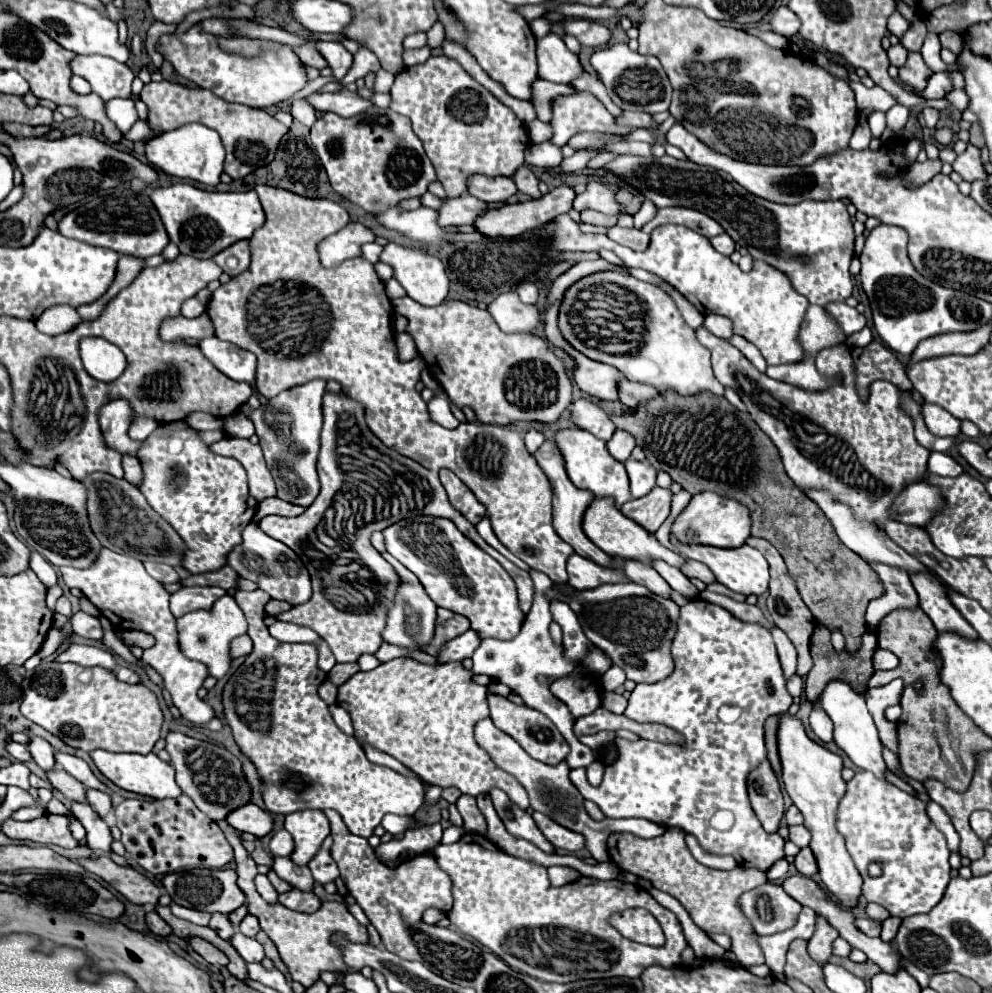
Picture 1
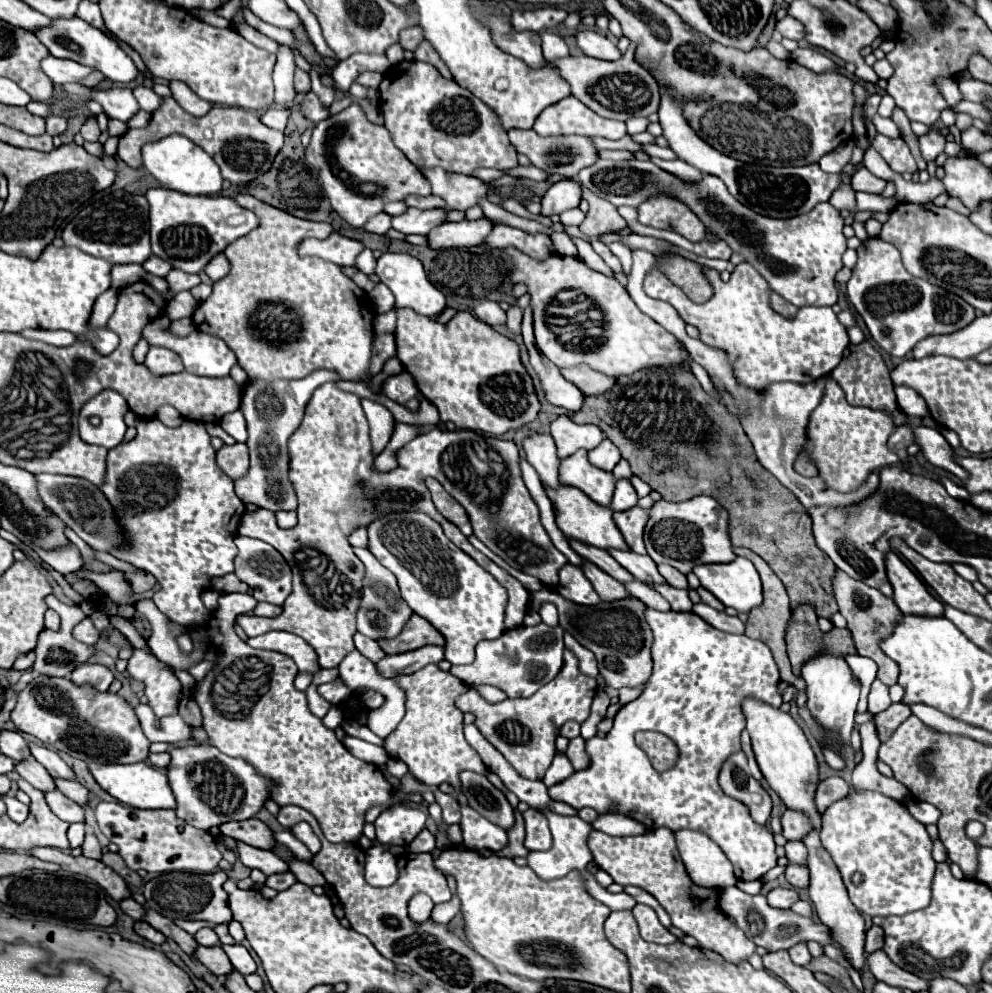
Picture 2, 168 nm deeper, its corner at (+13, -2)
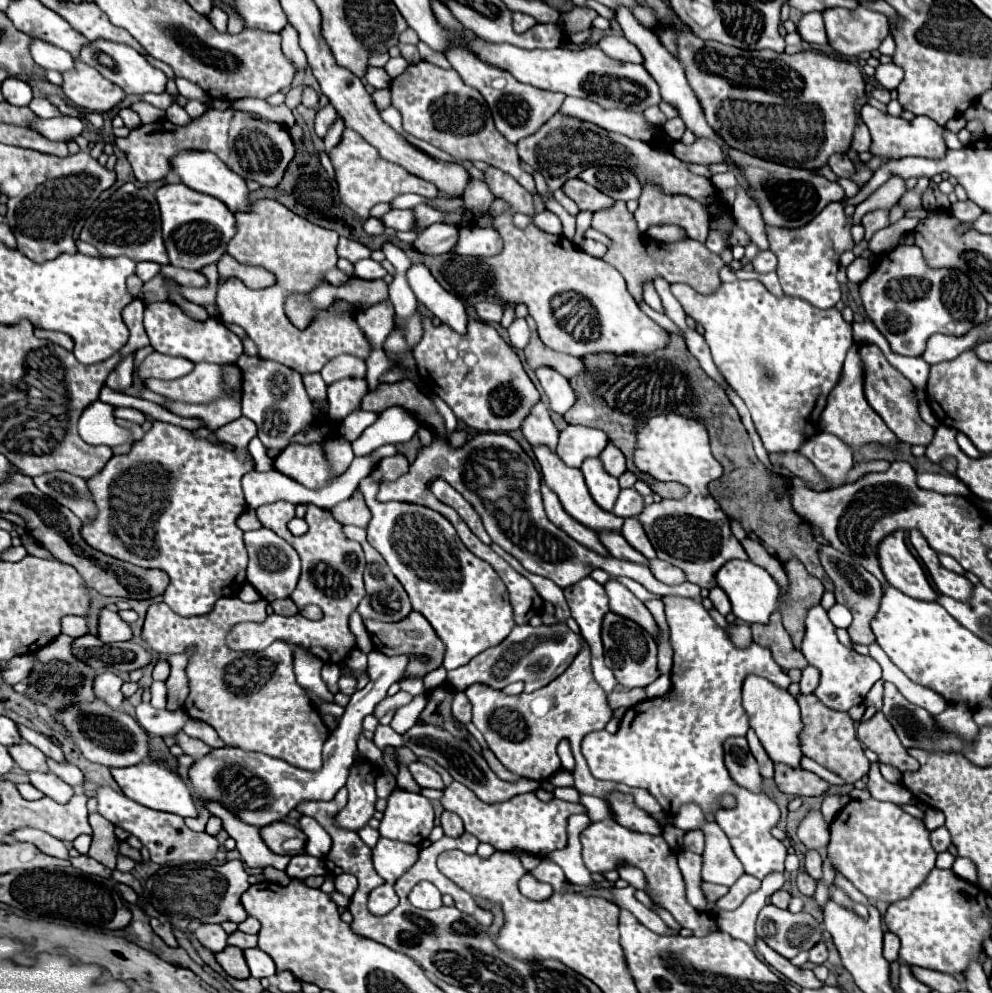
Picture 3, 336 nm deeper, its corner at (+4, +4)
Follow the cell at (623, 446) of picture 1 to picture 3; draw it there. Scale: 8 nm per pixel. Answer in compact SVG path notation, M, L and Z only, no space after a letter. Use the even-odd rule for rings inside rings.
M609 442L609 444L605 446L605 450L601 452L599 460L601 460L605 472L611 474L611 476L615 476L615 478L619 478L619 476L625 472L625 456L623 456L621 450L615 448L611 442Z

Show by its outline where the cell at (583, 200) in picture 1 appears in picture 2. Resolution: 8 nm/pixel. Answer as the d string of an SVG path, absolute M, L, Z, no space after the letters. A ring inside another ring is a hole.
M572 208L572 210L566 210L560 214L560 222L564 226L578 226L582 220L584 220L584 212L580 208Z

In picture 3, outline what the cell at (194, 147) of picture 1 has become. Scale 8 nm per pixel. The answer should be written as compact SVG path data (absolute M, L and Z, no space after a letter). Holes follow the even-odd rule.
M179 152L173 160L173 172L179 174L181 182L187 184L189 188L209 194L217 200L221 200L231 212L239 212L239 210L247 210L247 206L251 206L249 200L249 188L245 178L241 178L239 174L233 174L215 154L211 152Z

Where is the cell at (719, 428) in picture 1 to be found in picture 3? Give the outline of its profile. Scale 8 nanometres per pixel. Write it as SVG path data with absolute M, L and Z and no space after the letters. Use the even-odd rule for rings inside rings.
M669 334L671 344L655 354L587 354L583 356L583 364L587 372L577 374L571 378L571 388L575 390L575 404L565 414L567 424L599 428L607 434L609 442L615 444L627 458L627 470L637 472L637 480L643 480L651 486L655 494L661 498L683 498L687 496L687 488L675 482L655 482L647 474L635 470L633 464L633 450L635 450L635 424L643 418L651 418L649 414L663 414L663 412L677 412L683 416L693 416L701 420L711 436L711 450L715 460L723 466L723 476L709 486L709 492L729 518L735 518L743 524L747 536L751 540L759 540L761 546L773 554L777 560L787 562L791 556L799 558L807 572L821 578L825 590L833 590L833 582L821 568L819 562L819 544L813 540L811 526L797 516L787 500L787 492L791 484L787 482L787 490L783 490L783 498L777 498L769 488L771 476L757 460L751 438L743 428L739 416L729 416L733 404L725 396L723 388L709 378L699 362L691 356L685 346L683 336Z

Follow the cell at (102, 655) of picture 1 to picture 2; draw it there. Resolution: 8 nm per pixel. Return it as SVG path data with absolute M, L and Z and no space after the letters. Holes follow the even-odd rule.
M86 662L86 664L78 664L78 668L74 668L74 672L70 674L70 680L74 684L92 684L100 692L106 692L110 682L114 680L114 676L106 666Z

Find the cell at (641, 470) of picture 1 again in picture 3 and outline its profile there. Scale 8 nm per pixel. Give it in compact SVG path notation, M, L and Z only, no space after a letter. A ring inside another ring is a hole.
M625 488L625 490L621 490L621 494L615 502L613 514L619 518L633 518L633 516L639 516L643 508L645 508L643 496L633 488Z

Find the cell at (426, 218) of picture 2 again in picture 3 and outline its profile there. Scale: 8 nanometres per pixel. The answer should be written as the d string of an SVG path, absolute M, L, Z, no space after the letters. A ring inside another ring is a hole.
M389 210L379 218L383 226L393 230L411 230L413 228L413 212L411 210Z

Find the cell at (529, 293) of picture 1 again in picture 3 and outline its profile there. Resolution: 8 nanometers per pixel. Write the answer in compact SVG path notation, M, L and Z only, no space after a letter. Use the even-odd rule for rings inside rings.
M519 318L519 320L513 320L513 324L509 326L509 344L515 348L515 350L523 350L529 342L529 326L525 322L525 318Z

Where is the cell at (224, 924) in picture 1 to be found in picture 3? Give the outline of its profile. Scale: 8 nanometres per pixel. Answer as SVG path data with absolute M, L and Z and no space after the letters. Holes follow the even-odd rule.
M201 924L195 930L195 938L213 954L227 948L227 934L219 924Z

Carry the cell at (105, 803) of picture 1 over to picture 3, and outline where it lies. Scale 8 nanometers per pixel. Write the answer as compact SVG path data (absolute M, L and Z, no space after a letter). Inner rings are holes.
M47 760L47 766L49 766L49 772L57 774L63 782L67 782L69 786L81 786L83 784L83 774L77 766L69 764L69 762L55 762L55 760Z

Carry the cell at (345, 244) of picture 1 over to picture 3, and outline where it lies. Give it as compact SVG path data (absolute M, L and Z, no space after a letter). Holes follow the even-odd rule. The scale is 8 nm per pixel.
M339 238L339 246L337 246L337 254L341 258L347 258L349 262L357 262L357 260L363 260L363 258L369 258L371 256L371 250L359 242L353 242L349 238Z

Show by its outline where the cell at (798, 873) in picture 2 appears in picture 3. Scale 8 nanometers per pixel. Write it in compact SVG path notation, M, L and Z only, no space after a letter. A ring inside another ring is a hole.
M799 872L799 876L797 876L797 888L799 888L799 892L801 892L803 896L813 896L817 884L815 884L815 880L811 880L805 872Z

